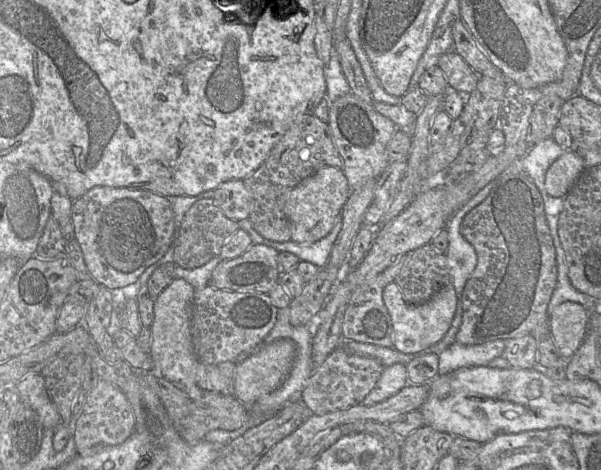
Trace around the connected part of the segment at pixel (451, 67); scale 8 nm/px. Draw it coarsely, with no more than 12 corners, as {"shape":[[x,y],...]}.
{"shape":[[454,49],[437,66],[449,89],[468,96],[479,76]]}

